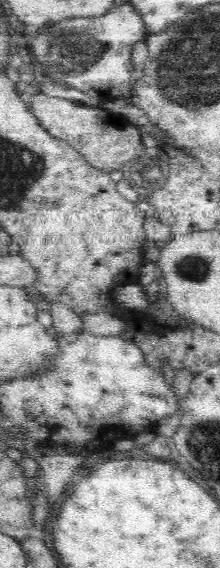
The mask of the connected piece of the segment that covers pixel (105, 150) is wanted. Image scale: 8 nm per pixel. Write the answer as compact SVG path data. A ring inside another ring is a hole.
M38 93L27 97L31 113L54 138L63 140L96 169L108 173L124 168L124 164L144 154L141 140L142 130L125 118L100 107L91 107L58 97Z

